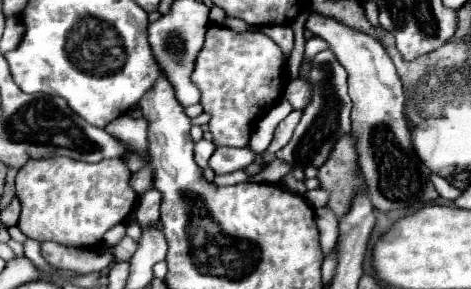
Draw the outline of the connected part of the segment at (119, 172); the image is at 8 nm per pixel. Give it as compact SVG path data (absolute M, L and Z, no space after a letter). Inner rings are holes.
M44 158L30 160L16 174L16 194L22 204L18 228L34 240L54 240L64 246L80 246L80 248L96 248L102 244L102 236L112 226L124 222L136 206L136 192L128 184L130 170L120 158L102 160L98 164L86 164L70 158Z

